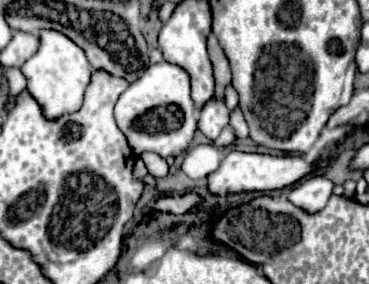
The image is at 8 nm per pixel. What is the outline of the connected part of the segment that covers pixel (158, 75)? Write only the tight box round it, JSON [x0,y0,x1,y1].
[115,62,197,158]

